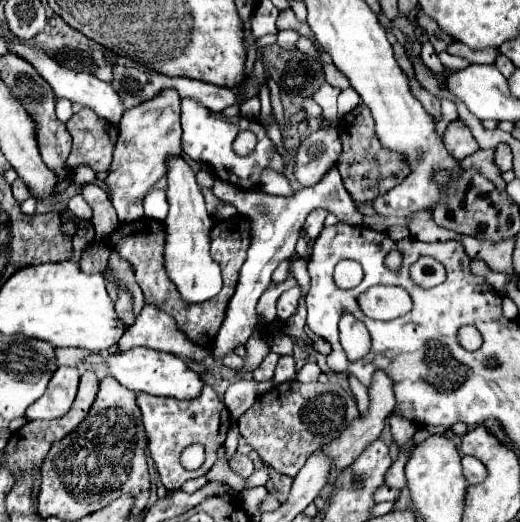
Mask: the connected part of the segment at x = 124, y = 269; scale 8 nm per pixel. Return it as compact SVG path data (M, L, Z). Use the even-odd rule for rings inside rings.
M111 251L109 255L109 265L113 269L113 273L129 287L129 291L133 293L133 299L135 299L135 315L139 315L141 307L145 305L145 299L143 299L143 293L141 289L137 287L137 281L135 281L135 271L131 267L131 263L127 263L127 259L119 257L115 251Z

